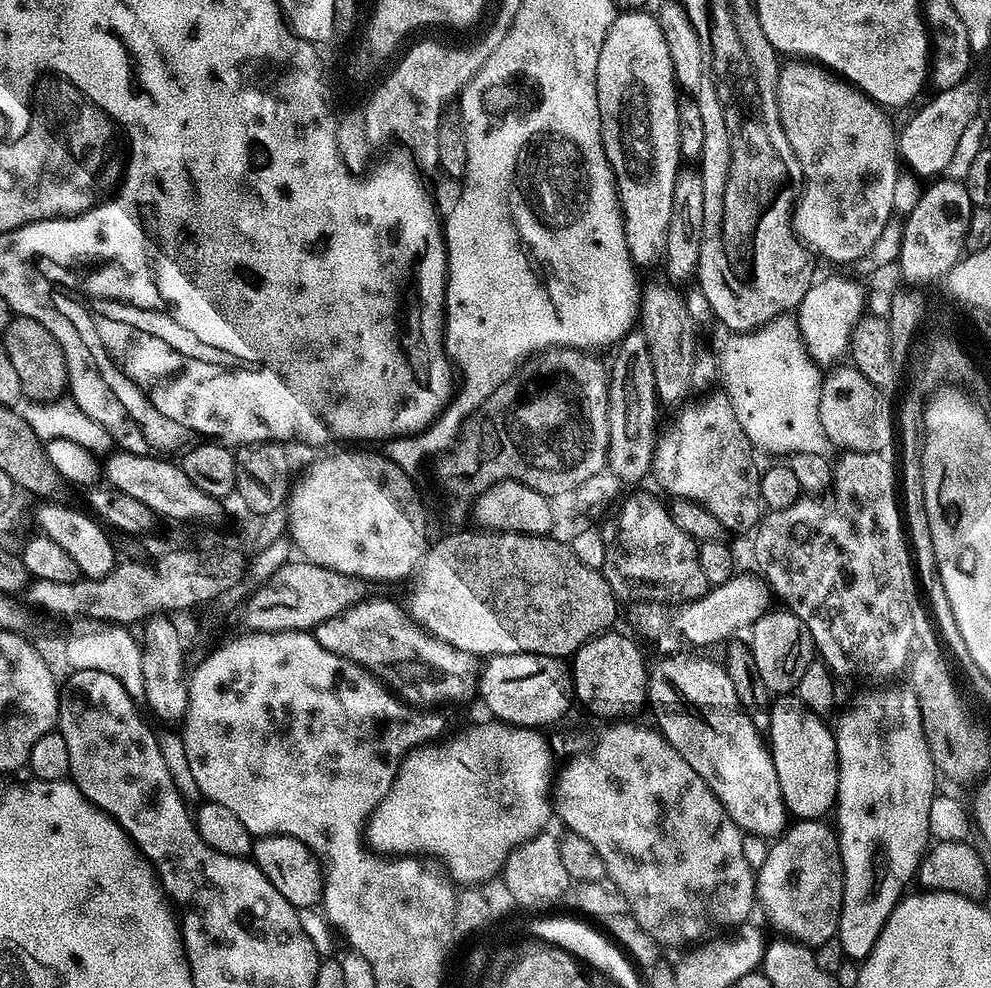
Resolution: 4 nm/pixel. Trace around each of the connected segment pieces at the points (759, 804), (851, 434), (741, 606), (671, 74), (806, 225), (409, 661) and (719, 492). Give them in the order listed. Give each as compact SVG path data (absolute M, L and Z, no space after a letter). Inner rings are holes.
M704 654L696 655L700 656L664 656L653 668L651 665L647 669L647 711L652 711L657 724L655 727L660 735L679 756L690 762L694 774L698 774L698 778L706 782L706 786L715 794L726 814L739 826L741 832L775 838L783 833L790 816L780 793L772 753L745 709L741 707L725 665L707 660Z
M836 366L831 369L832 372L823 377L820 385L820 405L818 406L818 414L822 422L822 430L824 437L828 439L829 445L833 449L843 450L844 452L861 452L862 454L870 454L871 452L887 453L888 447L894 444L894 416L884 409L881 393L877 388L867 380L866 376L859 372L856 367L847 366L840 368Z
M736 574L724 584L709 587L697 600L673 608L655 602L633 603L628 620L638 631L645 632L648 636L673 632L674 635L697 644L700 647L697 649L704 650L707 644L716 644L723 638L724 628L740 628L743 624L744 627L751 626L763 612L769 611L768 600L770 601L770 589L759 575Z
M624 10L617 15L616 20L610 26L606 38L602 42L602 50L598 54L598 70L596 71L596 89L598 90L598 110L600 111L600 125L602 126L602 142L606 150L606 158L612 167L612 176L616 180L616 193L620 199L620 209L624 215L624 229L626 230L626 242L632 255L633 265L637 269L648 268L656 259L661 259L668 242L668 227L670 226L670 214L674 210L674 182L678 178L682 167L682 153L680 150L680 106L681 101L676 100L678 85L675 76L674 64L671 61L670 49L666 38L663 36L662 26L657 17L646 12L647 10Z
M788 62L781 67L780 81L776 84L778 94L778 110L780 111L780 121L786 130L786 138L790 138L790 146L800 163L800 169L804 175L802 191L799 193L794 209L794 231L800 238L800 243L809 252L820 256L824 260L829 260L832 264L852 264L863 260L872 251L872 247L886 228L888 220L893 219L896 208L896 175L902 172L898 163L898 128L892 125L892 120L887 111L881 108L864 93L853 88L851 84L829 74L823 67L813 66L808 62Z
M372 599L359 600L357 604L342 610L334 618L326 618L326 622L322 622L314 629L316 641L326 650L330 650L330 654L338 654L365 668L377 680L399 693L405 701L411 702L411 700L418 699L419 696L424 700L430 699L431 696L436 700L442 699L443 696L449 696L452 700L464 700L471 692L473 695L478 684L477 657L429 635L419 624L412 623L411 617L403 607L396 608L390 600ZM432 672L436 676L441 676L441 680L436 680L432 684Z
M717 390L687 404L679 409L676 421L659 433L652 454L651 475L656 475L669 497L700 504L714 514L729 533L751 533L762 519L761 469L752 461L754 445L738 422L732 399L727 392Z

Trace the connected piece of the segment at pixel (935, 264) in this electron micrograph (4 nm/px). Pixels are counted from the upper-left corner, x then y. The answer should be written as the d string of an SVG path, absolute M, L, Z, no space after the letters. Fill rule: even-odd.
M950 176L933 181L928 190L919 198L908 218L903 221L903 238L901 250L896 261L901 276L916 288L922 285L940 281L947 277L949 270L959 263L965 251L965 236L969 232L970 218L972 217L975 204L970 198L967 185L960 179L952 180Z

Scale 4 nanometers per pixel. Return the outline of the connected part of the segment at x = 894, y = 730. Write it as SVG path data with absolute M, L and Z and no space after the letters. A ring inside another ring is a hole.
M876 686L873 692L864 692L844 713L840 721L834 724L834 735L836 738L836 757L838 758L838 790L836 791L836 803L834 805L834 828L836 838L840 842L840 857L842 858L842 870L844 871L844 893L842 894L842 910L840 921L835 937L840 940L845 957L849 961L863 962L874 950L874 942L878 942L878 934L882 934L882 926L890 918L894 906L905 895L908 883L913 883L914 877L919 873L920 862L924 853L930 847L928 834L928 819L930 818L930 802L934 795L932 783L938 780L938 773L932 763L932 755L928 749L928 743L923 737L922 720L920 718L920 707L915 694L908 686L902 688L888 688L892 686Z

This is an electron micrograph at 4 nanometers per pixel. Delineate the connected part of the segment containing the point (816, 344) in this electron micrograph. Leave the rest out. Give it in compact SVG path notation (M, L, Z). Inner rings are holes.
M828 278L815 281L808 288L800 307L796 310L796 321L803 338L805 351L819 365L835 365L849 351L852 332L860 323L867 307L867 291L863 286L844 278Z

